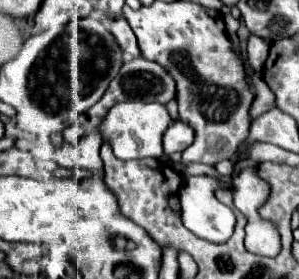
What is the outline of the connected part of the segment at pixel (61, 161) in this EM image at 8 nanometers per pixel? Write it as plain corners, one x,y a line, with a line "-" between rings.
97,130
85,134
75,146
65,144
61,150
53,150
53,160
61,168
81,168
89,170
95,176
103,174
103,162
99,158
99,148
103,140

